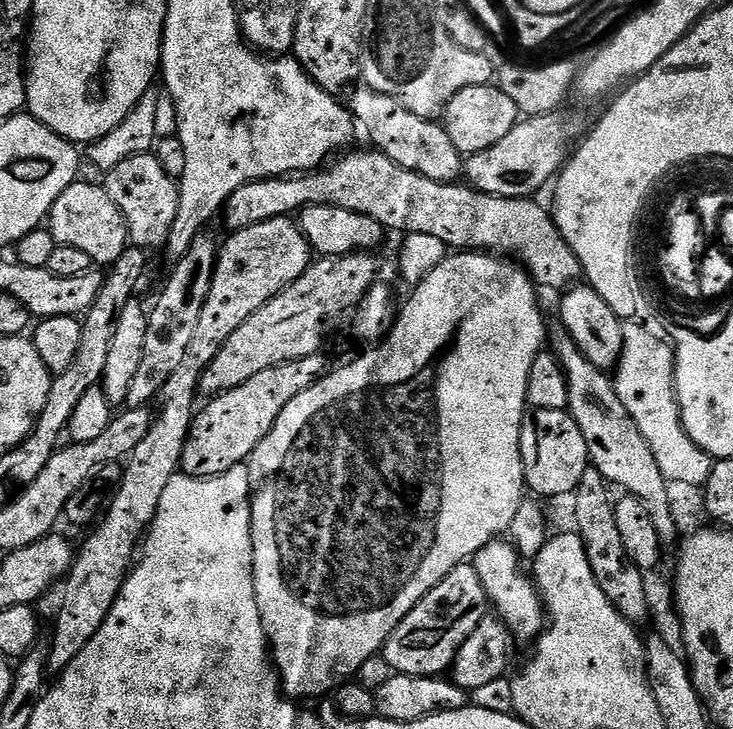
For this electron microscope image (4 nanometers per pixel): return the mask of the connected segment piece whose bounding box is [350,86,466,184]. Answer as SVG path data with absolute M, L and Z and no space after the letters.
M367 86L357 87L352 94L350 111L355 123L359 127L361 124L365 134L376 143L373 144L375 151L398 162L406 170L414 170L434 182L450 184L461 179L466 160L454 146L454 142L450 142L450 134L443 123L418 118L418 114L400 107L390 94L382 94Z

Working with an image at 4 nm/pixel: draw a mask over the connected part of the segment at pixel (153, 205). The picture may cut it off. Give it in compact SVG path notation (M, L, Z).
M146 152L126 158L126 162L118 162L114 170L103 173L102 186L126 222L129 241L145 250L163 249L168 242L170 226L174 226L178 214L180 185L174 177L166 174L166 170L162 170L158 158Z

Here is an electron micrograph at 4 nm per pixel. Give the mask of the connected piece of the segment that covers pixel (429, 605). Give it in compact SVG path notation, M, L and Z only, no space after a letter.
M462 563L449 576L442 578L442 582L438 582L438 586L434 586L434 590L430 590L426 598L422 598L422 602L418 602L418 606L414 606L414 610L406 614L406 618L402 618L402 622L384 644L382 655L386 662L390 662L393 673L401 676L438 676L447 673L462 642L466 642L466 638L470 638L470 634L478 630L482 618L489 615L489 612L490 601L475 563Z

